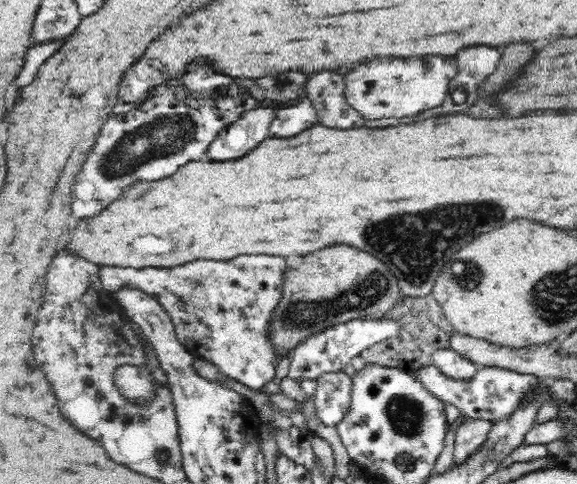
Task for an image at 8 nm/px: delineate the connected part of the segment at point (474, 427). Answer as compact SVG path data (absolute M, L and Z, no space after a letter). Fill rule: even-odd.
M486 419L465 420L454 428L455 441L453 444L454 467L464 466L470 456L474 456L482 444L486 442L493 423Z

